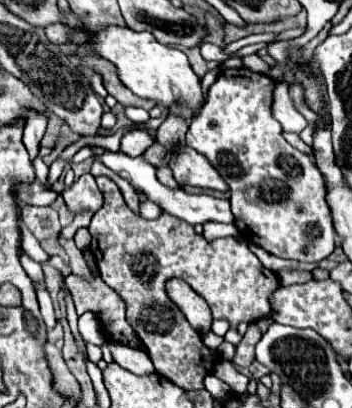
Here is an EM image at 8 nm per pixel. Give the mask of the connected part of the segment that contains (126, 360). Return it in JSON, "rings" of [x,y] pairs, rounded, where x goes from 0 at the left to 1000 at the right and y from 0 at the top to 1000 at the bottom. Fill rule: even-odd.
{"rings":[[[304,841],[315,865],[321,865],[321,880],[361,909],[384,914],[384,919],[429,919],[440,914],[440,900],[423,880],[423,870],[412,860],[395,860],[395,855],[372,855],[372,850],[355,850],[344,841]]]}

